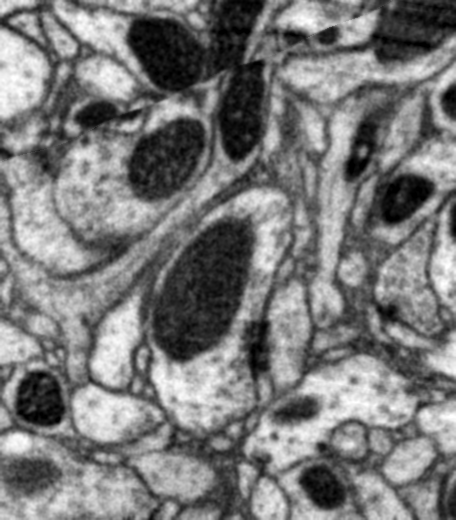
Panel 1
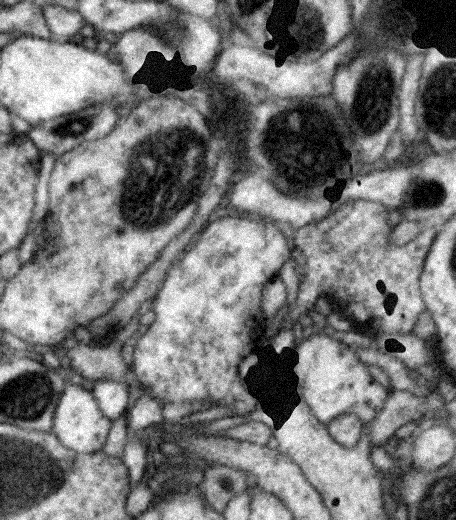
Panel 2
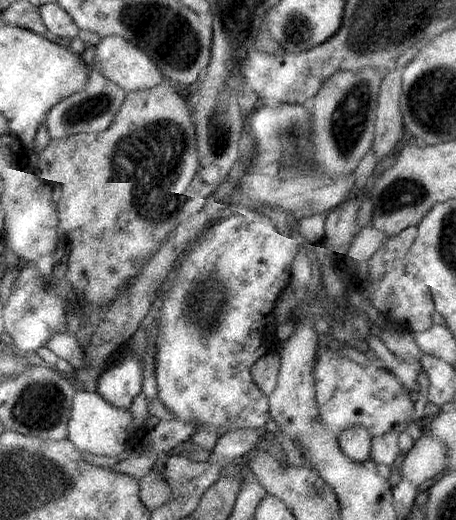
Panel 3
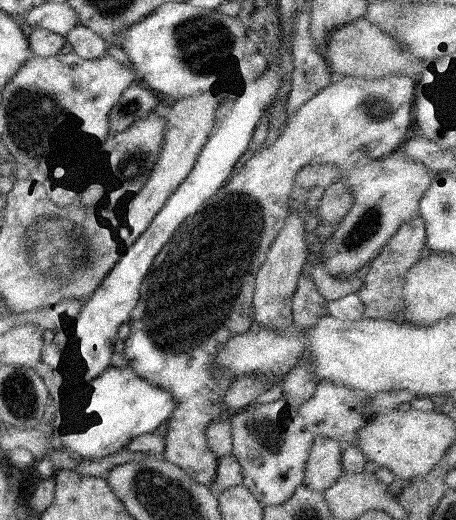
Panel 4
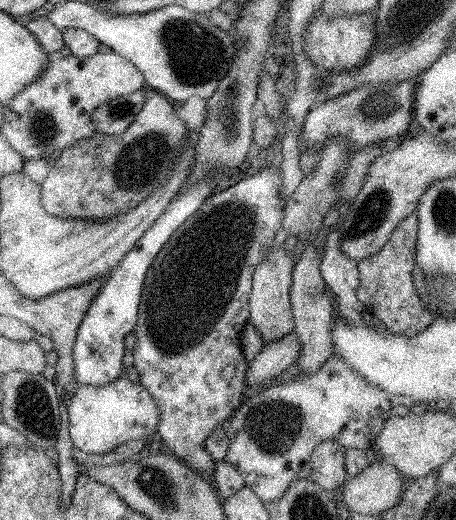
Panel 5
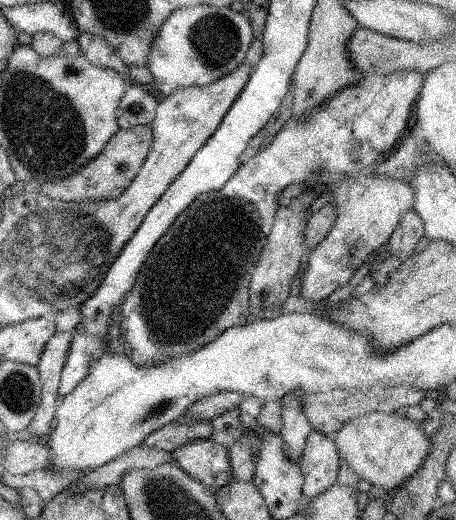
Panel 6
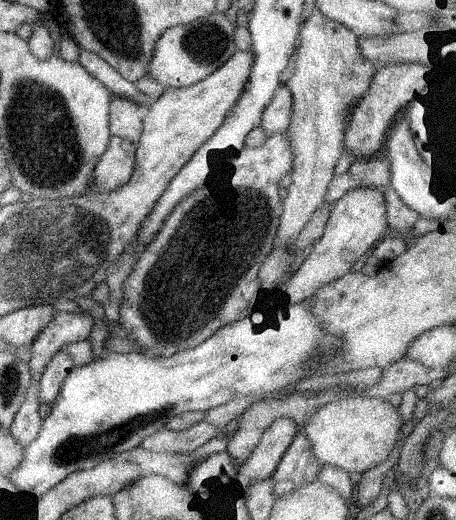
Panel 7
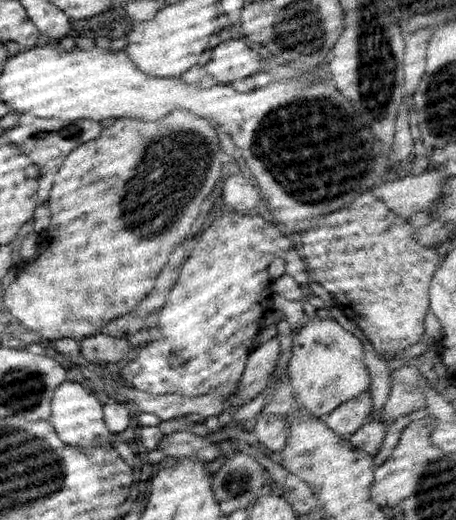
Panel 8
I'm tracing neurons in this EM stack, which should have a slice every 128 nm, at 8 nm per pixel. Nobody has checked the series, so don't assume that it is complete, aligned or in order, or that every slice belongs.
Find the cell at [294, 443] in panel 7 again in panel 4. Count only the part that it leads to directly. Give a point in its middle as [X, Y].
[323, 467]

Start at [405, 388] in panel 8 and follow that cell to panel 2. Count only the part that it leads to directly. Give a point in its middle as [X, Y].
[400, 407]

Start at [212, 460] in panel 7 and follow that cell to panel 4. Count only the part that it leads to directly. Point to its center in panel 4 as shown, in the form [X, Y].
[198, 293]

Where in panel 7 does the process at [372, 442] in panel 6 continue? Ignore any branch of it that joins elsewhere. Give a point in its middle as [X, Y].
[357, 434]

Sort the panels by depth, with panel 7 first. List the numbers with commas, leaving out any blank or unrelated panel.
7, 6, 4, 5, 1, 3, 2, 8

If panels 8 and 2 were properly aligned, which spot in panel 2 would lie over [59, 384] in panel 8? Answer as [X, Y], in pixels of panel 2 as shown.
[61, 388]

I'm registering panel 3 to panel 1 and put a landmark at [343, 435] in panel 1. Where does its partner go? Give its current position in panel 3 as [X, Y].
[341, 450]

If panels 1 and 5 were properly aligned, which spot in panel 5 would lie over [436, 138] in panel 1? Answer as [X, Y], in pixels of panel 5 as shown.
[421, 138]

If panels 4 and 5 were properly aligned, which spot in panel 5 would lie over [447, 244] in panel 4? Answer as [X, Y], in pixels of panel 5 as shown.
[440, 239]

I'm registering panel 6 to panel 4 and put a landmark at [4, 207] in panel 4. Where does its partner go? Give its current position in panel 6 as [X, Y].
[0, 209]

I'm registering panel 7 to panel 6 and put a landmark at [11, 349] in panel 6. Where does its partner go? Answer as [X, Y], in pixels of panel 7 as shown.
[0, 339]

